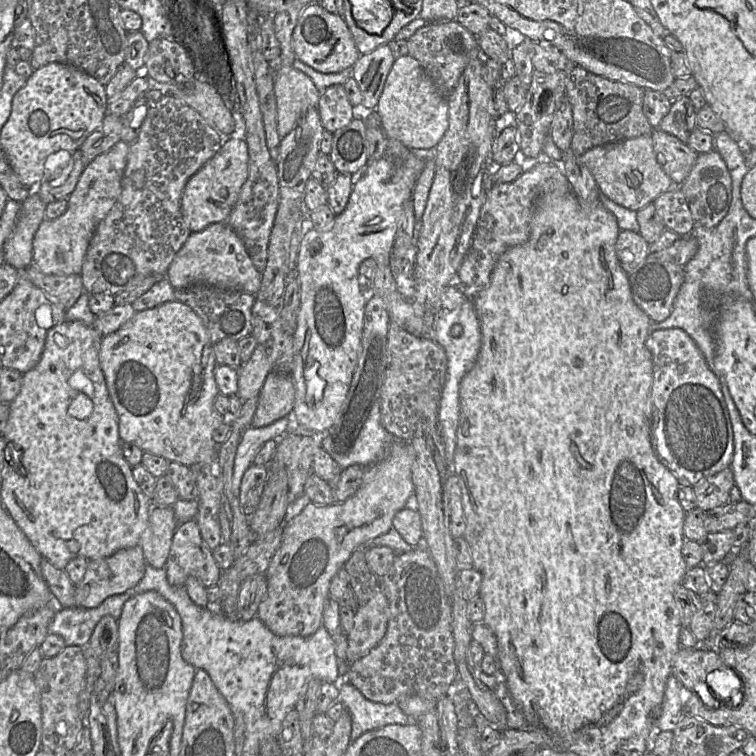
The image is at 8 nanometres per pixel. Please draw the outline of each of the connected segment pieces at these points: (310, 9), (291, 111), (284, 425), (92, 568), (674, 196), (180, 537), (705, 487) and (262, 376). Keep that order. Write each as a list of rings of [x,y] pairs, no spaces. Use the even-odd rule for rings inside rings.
[[[310,3],[300,13],[292,41],[296,58],[321,73],[337,73],[353,67],[361,56],[344,19],[316,3]]]
[[[293,66],[275,72],[274,91],[277,128],[282,139],[293,130],[308,108],[318,108],[321,94],[312,79]]]
[[[293,411],[288,416],[285,416],[267,426],[253,427],[249,426],[242,434],[241,440],[237,447],[233,476],[232,487],[233,493],[240,496],[240,486],[245,471],[253,464],[253,460],[261,447],[269,440],[278,440],[287,433],[293,424]]]
[[[140,545],[121,549],[99,559],[87,559],[88,566],[82,581],[75,585],[75,607],[95,608],[111,595],[135,588],[145,574],[146,560]]]
[[[680,188],[662,193],[653,204],[665,229],[670,229],[681,236],[692,234],[695,221]]]
[[[190,519],[177,526],[164,568],[167,580],[172,586],[184,586],[189,576],[196,577],[206,588],[218,584],[222,570],[218,567],[212,550],[202,539],[196,519]]]
[[[731,467],[710,476],[693,486],[697,508],[712,510],[729,502],[730,491],[734,483]]]
[[[257,344],[248,362],[238,369],[237,395],[243,402],[258,397],[267,375],[272,371],[272,365],[265,348]]]

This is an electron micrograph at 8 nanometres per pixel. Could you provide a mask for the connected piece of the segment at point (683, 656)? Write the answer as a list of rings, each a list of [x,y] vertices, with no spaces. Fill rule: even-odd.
[[[681,647],[673,659],[672,674],[681,682],[685,693],[697,695],[702,702],[713,708],[725,703],[719,700],[707,684],[709,673],[728,668],[718,651],[703,647]]]

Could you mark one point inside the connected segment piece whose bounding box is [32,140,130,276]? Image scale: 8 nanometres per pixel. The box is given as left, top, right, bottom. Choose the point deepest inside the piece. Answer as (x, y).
(60, 245)

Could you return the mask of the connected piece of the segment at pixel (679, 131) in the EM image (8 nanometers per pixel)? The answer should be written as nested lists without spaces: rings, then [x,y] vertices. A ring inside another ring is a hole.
[[[689,96],[681,97],[672,103],[659,129],[676,136],[681,142],[687,144],[690,134],[697,128],[697,111]]]

